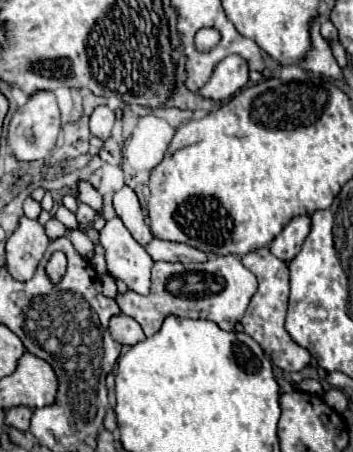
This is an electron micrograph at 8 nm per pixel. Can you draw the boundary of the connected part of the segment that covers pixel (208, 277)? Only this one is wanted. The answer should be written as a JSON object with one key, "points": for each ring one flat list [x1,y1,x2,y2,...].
{"points":[[234,255,212,257,204,263,154,263,152,267,152,287,150,295,142,297,134,291,118,295,116,303,122,313,134,317,146,337,152,337,168,315,208,319,218,323,224,331,234,331,234,325,244,317,244,311,256,293,256,277,242,265]]}

